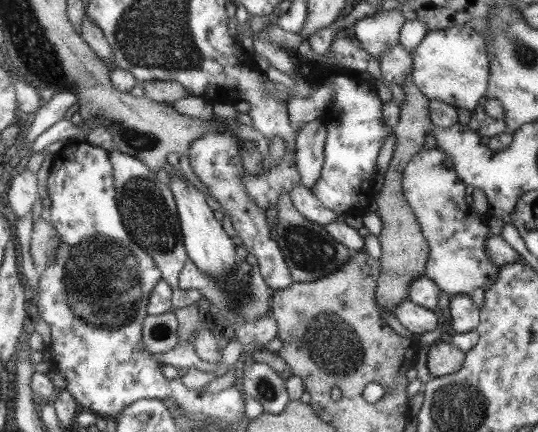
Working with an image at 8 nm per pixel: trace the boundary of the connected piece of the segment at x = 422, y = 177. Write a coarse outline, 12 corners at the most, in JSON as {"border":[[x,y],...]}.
{"border":[[419,150],[402,190],[442,292],[485,292],[487,215],[465,202],[454,159]]}

